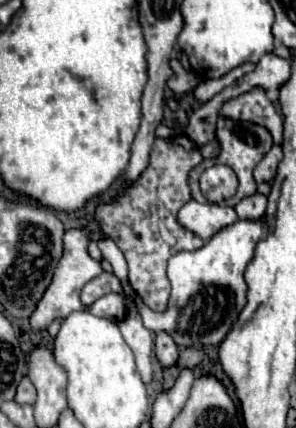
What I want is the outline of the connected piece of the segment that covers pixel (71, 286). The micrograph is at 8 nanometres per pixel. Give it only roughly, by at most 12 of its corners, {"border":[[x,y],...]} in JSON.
{"border":[[98,221],[64,235],[52,285],[30,317],[34,331],[82,311],[80,289],[102,273],[88,253]]}

